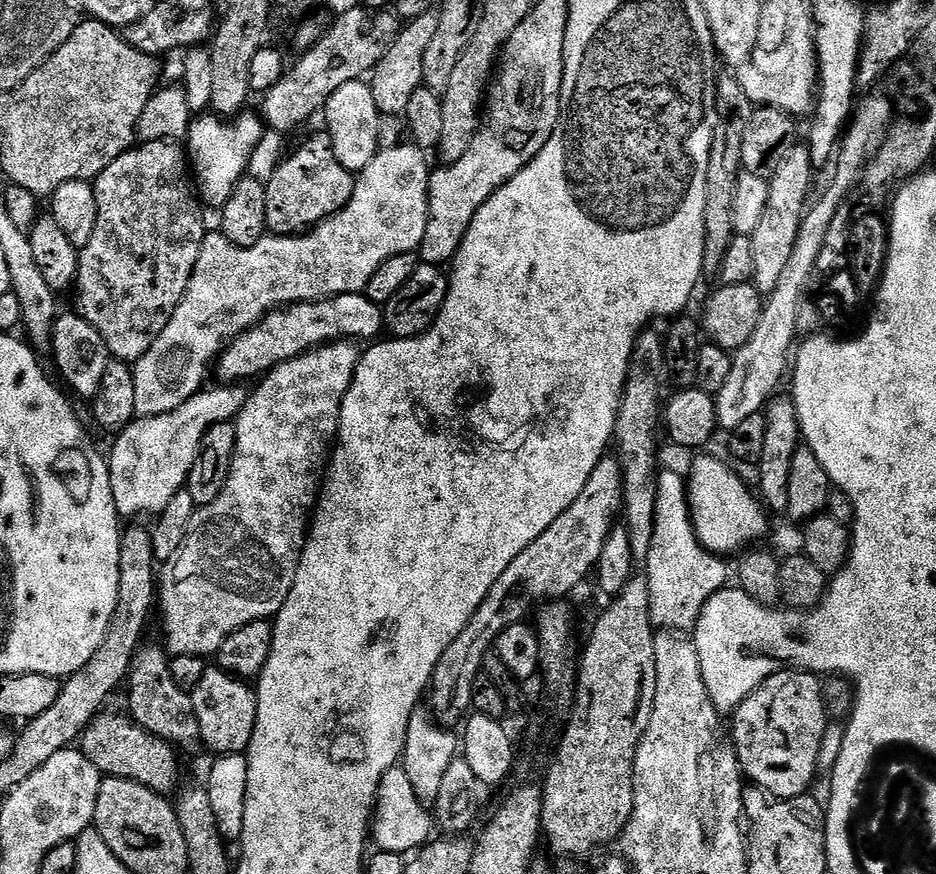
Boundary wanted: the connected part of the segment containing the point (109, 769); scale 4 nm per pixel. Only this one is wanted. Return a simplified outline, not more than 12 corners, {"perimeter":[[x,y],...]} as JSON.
{"perimeter":[[101,712],[78,748],[105,777],[161,794],[181,783],[172,745]]}

